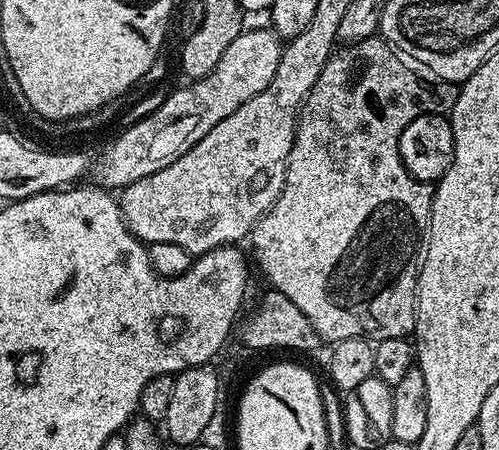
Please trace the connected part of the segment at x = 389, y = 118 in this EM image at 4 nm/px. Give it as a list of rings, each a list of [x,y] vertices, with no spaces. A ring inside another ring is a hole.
[[[373,36],[362,40],[361,42],[354,42],[351,44],[344,44],[333,53],[332,57],[328,59],[328,63],[322,68],[322,72],[318,76],[318,80],[314,80],[314,84],[308,93],[308,99],[304,102],[304,107],[300,109],[300,121],[296,124],[296,135],[292,141],[292,151],[288,157],[288,167],[286,168],[286,180],[282,192],[278,196],[275,204],[266,211],[262,217],[256,222],[256,226],[252,229],[250,235],[250,243],[252,242],[252,250],[256,253],[256,262],[260,265],[262,273],[268,277],[268,286],[271,289],[282,292],[282,296],[286,296],[286,300],[291,300],[298,309],[301,310],[302,316],[306,316],[306,320],[310,320],[310,324],[316,329],[317,334],[325,343],[335,344],[342,340],[350,340],[351,338],[366,338],[369,340],[379,340],[381,338],[408,338],[409,335],[415,331],[416,328],[416,280],[420,276],[420,263],[422,261],[422,247],[426,242],[426,235],[428,233],[428,221],[432,215],[432,192],[434,189],[433,183],[423,182],[414,177],[412,173],[404,166],[404,161],[400,155],[400,141],[402,140],[402,132],[406,132],[406,124],[410,124],[410,120],[418,120],[418,116],[423,114],[438,114],[441,112],[451,112],[454,104],[460,95],[460,86],[455,82],[443,82],[438,75],[430,72],[424,67],[421,62],[415,62],[410,56],[406,56],[406,52],[396,49],[391,46],[385,38]]]

